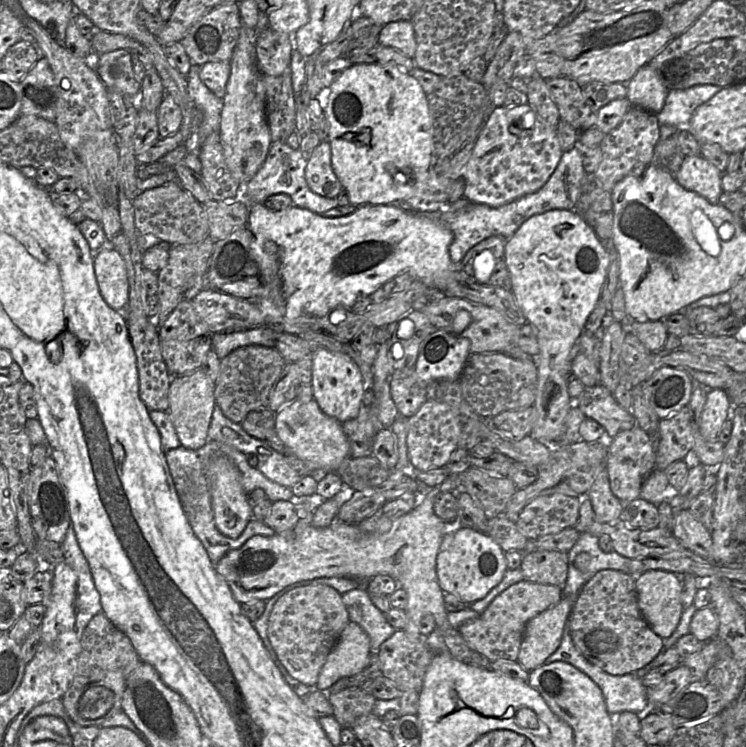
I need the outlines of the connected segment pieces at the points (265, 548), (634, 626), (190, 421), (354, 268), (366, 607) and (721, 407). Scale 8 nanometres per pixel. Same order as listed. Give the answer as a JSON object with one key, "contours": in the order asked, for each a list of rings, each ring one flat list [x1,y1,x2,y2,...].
{"contours":[[[450,474,438,488,429,487,423,482,417,483,416,507,396,519,381,519,374,532,363,532,358,523,335,521,325,528,307,526,302,531,276,533,273,536,254,535,241,547,227,552,215,564,215,570,225,579,240,605,257,600,266,601,286,586,299,581,323,577,369,581,379,574,390,575,407,593,403,630,409,637,423,637,420,621,424,615,430,614,434,616,435,630,450,654,468,663,472,650,459,631,448,622,445,593,436,574,436,559,443,537,463,526,459,519,442,520,433,509,434,500,440,492,461,488,461,477,459,474]],[[618,570,598,571,581,588,569,617,570,633,575,646,589,662,612,675,635,672,649,664,664,650,664,639,652,630,641,614,635,581,632,575]],[[200,368,187,375,172,377,168,391,169,408,167,412,181,446,196,450,206,443,212,413,216,405,214,389,215,382]],[[253,203,249,205,246,226,253,235,251,252,258,265,263,284,262,293,258,299,246,299,247,301,253,301,254,304,254,308,251,308,248,314,249,328,280,324,302,316,324,317,327,312,338,306,350,309,358,299,369,297,377,289,382,287,385,283,401,272,409,272,415,279,421,280,427,286,434,286,447,276,449,270,453,270,456,266,451,261,449,254,449,247,454,238,452,231,436,219,425,215,417,215,406,212,394,204,362,205,358,207,356,211,347,216,323,217,308,209,300,208,294,205,284,210,272,211,260,203]],[[364,587,342,594,350,621,357,623,369,636,371,654,396,631,372,602]],[[720,388,708,390,700,420,700,433,705,440,718,440,718,435,727,420,730,403,725,390]]]}

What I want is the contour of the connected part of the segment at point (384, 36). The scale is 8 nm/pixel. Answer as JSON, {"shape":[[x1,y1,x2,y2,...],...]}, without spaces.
{"shape":[[399,20,384,25,379,33,379,44,413,59,417,47,413,23]]}

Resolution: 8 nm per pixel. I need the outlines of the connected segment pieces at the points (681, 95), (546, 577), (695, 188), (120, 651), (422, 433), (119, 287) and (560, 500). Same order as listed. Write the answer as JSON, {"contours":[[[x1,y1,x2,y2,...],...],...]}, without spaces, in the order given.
{"contours":[[[703,84,683,90,670,90,663,109,656,114,659,124,677,128,687,126,695,110,710,100,721,88]],[[543,550,524,554,520,569,523,580,551,584,563,589,568,573,567,552]],[[685,156,675,176,680,186,705,198,711,204,717,204,723,193,721,178,722,173,702,156]],[[101,612,92,617,81,637,74,677,61,698,70,719,81,726,98,726,122,711,121,701,126,687,126,678,142,661,128,637,117,629]],[[435,399,425,401,419,410,408,418,407,453,410,467,423,472,444,467,451,454,458,448,462,431,462,417,450,405]],[[115,249,100,250,93,256,94,274,104,301,124,312,129,300,129,282,125,262]],[[570,494,539,495,518,514,517,527,528,539,537,539,575,527,580,504,578,498]]]}

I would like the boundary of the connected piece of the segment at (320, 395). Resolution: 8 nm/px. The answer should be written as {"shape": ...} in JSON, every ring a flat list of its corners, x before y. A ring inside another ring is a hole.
{"shape":[[320,349,311,354,313,399,328,416,341,423,358,416,364,389,364,379,359,366,344,353]]}

